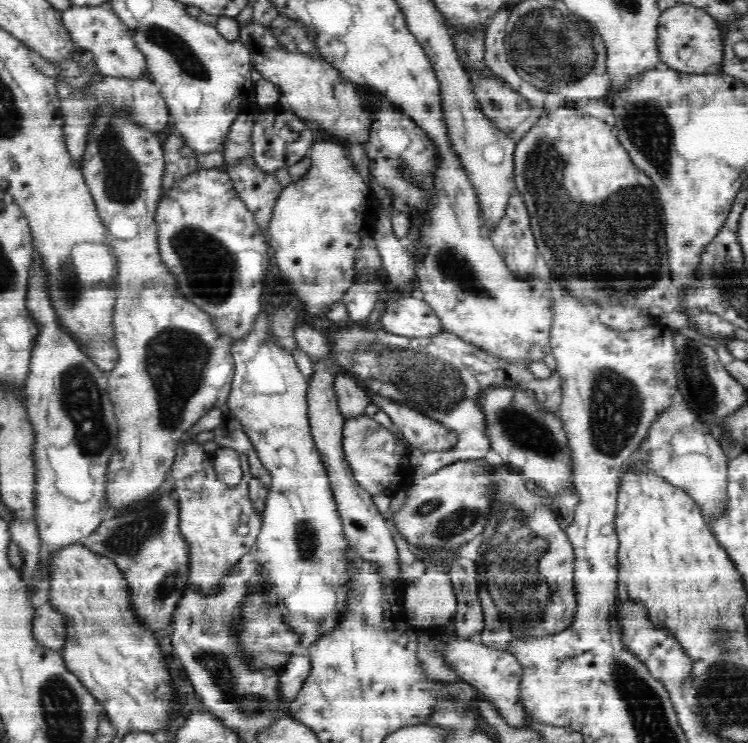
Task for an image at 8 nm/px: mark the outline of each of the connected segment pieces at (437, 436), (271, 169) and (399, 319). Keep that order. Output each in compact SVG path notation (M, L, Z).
M377 395L371 396L371 401L378 403L382 410L390 415L394 424L404 432L406 439L414 447L432 451L452 452L456 450L459 436L454 431L444 427L443 424Z
M286 108L262 109L253 128L253 156L255 165L266 176L276 176L280 170L290 170L294 164L310 156L312 148L318 141L307 121L294 115Z
M419 294L395 300L381 314L380 324L402 336L434 338L445 332L440 317Z

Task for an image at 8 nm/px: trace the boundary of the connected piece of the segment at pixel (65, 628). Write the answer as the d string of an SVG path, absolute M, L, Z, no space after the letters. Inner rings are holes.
M48 600L36 608L34 618L34 638L40 643L63 651L68 642L69 625L61 610L54 607L54 603Z

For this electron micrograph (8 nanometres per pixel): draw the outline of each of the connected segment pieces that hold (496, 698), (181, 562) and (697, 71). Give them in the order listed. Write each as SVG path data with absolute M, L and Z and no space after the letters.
M451 626L431 628L430 644L443 663L454 670L457 678L472 684L479 691L479 699L496 703L500 713L510 727L522 727L526 722L518 688L521 681L522 665L510 651L500 651L486 646L475 639L462 639L454 633Z
M174 490L152 492L138 499L136 504L128 504L123 510L124 512L118 512L113 518L103 520L102 524L90 536L82 539L80 544L86 551L104 557L117 566L130 584L134 604L142 619L161 633L168 627L166 624L173 622L178 604L191 588L188 581L193 565L193 545L181 531L181 500Z
M678 3L661 12L658 21L657 57L665 68L692 75L720 75L725 68L723 26L708 11L690 4Z

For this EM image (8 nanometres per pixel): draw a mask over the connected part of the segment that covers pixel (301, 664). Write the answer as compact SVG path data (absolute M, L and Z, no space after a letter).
M301 651L298 654L292 654L284 668L282 668L282 676L280 676L281 688L283 696L292 702L304 687L306 678L311 673L311 662L309 655Z

